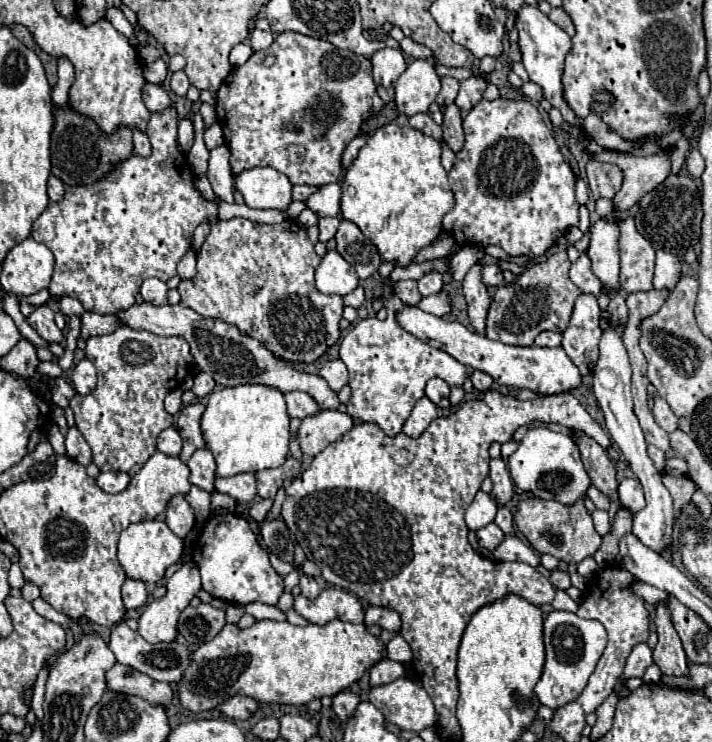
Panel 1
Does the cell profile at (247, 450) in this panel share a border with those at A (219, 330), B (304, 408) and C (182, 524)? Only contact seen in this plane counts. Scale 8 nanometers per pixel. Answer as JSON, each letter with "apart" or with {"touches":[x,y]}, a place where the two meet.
{"A":{"touches":[252,384]},"B":{"touches":[286,406]},"C":"apart"}

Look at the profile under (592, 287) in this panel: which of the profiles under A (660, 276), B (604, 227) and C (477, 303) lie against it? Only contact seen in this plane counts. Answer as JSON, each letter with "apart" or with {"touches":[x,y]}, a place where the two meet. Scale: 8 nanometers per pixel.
{"A":"apart","B":{"touches":[591,270]},"C":"apart"}

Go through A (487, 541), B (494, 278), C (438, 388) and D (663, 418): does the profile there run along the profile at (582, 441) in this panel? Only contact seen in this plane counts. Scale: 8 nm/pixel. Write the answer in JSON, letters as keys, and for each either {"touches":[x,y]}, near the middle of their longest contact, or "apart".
{"A":"apart","B":"apart","C":"apart","D":"apart"}

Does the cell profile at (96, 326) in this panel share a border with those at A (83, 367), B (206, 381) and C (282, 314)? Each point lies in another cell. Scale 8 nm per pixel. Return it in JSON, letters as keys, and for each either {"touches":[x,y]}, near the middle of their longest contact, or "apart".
{"A":"apart","B":"apart","C":"apart"}

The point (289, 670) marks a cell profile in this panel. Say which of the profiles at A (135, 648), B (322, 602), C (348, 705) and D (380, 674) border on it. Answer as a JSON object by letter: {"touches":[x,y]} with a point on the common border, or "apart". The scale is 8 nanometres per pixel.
{"A":{"touches":[186,666]},"B":{"touches":[336,618]},"C":{"touches":[341,691]},"D":{"touches":[377,661]}}

